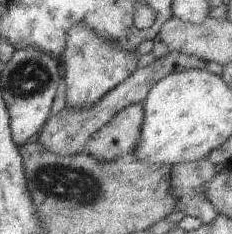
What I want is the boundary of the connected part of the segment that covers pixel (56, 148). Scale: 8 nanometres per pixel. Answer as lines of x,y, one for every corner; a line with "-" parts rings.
175,51
169,53
169,55
165,55
165,57
161,57
161,59
156,59
148,67
138,68
121,85
117,85
115,89
111,89
109,93
105,93
91,107
71,109
71,107
66,106
65,109
61,109
57,115
53,115
49,121
46,121
47,123
43,125
43,129
38,133
36,140
43,145
46,151
49,151
53,155
59,155
59,157
83,154
85,147
89,143
89,137
95,135
101,127
105,127
119,111
130,107
133,103
142,103
145,101
153,85
157,84
161,79
176,72
189,71
189,69
206,70
206,63
201,61
201,59
197,59
197,57
185,55
181,51

